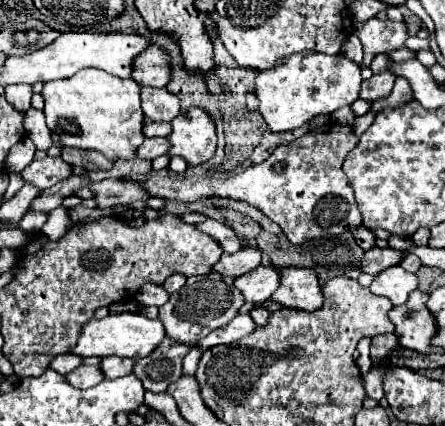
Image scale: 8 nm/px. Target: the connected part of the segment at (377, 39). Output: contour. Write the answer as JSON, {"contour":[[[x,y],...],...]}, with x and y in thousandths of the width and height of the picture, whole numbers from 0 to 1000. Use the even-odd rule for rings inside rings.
{"contour":[[[834,42],[816,56],[798,52],[798,85],[816,103],[816,122],[820,122],[816,150],[829,155],[847,127],[906,113],[919,89],[919,70],[915,70],[910,52]]]}

